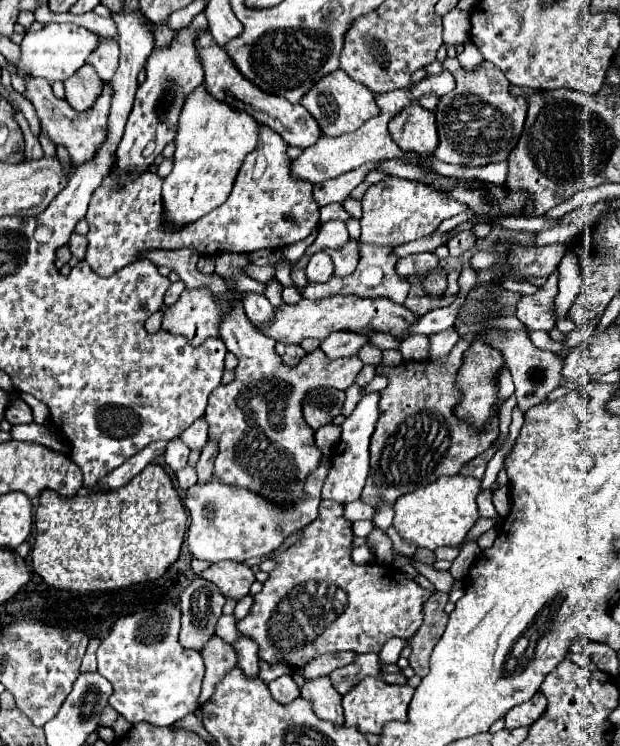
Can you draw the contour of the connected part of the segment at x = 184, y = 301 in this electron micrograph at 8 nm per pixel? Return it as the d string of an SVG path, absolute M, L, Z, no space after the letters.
M207 288L185 290L181 298L165 310L163 330L183 334L189 344L199 346L205 338L219 336L219 320L221 312L217 310L217 304Z

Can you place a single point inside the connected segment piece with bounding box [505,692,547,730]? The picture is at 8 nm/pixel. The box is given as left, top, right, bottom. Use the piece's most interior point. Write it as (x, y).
(525, 714)

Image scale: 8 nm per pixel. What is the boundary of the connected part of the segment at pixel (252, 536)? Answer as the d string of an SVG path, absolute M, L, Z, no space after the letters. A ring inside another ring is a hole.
M319 464L317 470L305 482L303 502L291 508L273 506L255 492L237 486L225 486L217 478L213 478L207 484L191 486L185 498L185 506L191 516L191 526L187 534L191 554L207 562L221 562L221 560L245 562L253 556L271 554L293 530L299 530L317 518L317 508L321 502L321 486L325 476L327 468Z

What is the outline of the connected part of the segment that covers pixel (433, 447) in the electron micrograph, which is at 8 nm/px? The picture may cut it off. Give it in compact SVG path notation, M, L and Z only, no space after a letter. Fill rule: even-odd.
M459 340L451 354L439 358L439 360L425 360L425 362L403 362L399 366L377 366L377 374L385 374L389 378L389 386L381 390L381 402L379 402L379 420L375 426L375 432L371 436L371 470L367 484L363 488L361 500L369 506L377 508L377 502L389 502L389 506L395 504L395 500L403 494L409 494L425 484L431 484L439 476L445 474L457 474L459 468L487 450L491 442L499 434L499 420L493 418L485 432L475 432L465 420L459 420L453 414L453 406L457 404L457 390L455 390L455 374L461 366L463 354L469 348L467 340Z

